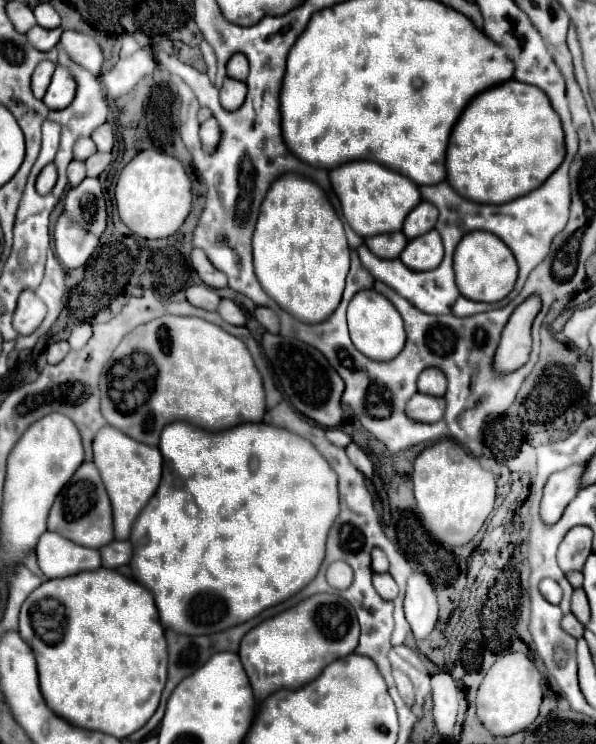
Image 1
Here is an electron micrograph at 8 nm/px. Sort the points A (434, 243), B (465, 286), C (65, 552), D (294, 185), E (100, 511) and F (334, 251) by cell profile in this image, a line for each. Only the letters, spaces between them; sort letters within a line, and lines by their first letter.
A
B
C
D F
E

